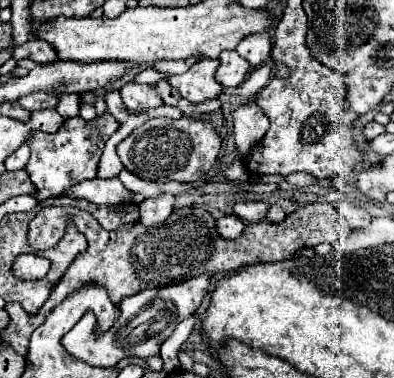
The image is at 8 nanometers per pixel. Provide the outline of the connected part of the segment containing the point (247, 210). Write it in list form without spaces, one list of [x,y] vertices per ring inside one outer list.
[[[248,200],[248,202],[236,202],[234,204],[234,214],[238,218],[242,218],[244,222],[260,222],[266,218],[266,212],[270,208],[270,202],[256,202],[256,200]]]

